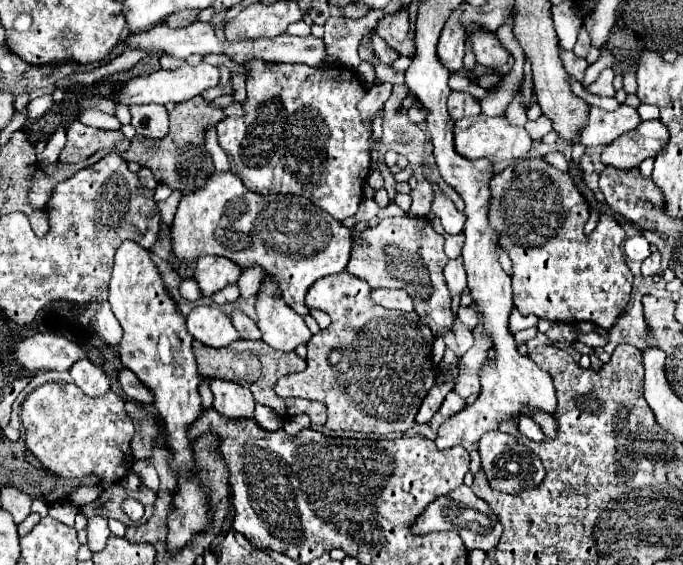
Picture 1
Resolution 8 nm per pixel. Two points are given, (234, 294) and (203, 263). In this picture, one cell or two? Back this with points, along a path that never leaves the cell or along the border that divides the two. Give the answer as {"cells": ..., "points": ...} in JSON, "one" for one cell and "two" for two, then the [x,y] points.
{"cells":"two","points":[[211,298],[214,294],[217,294],[220,290],[222,290],[222,288],[232,285],[233,283],[240,283]]}

